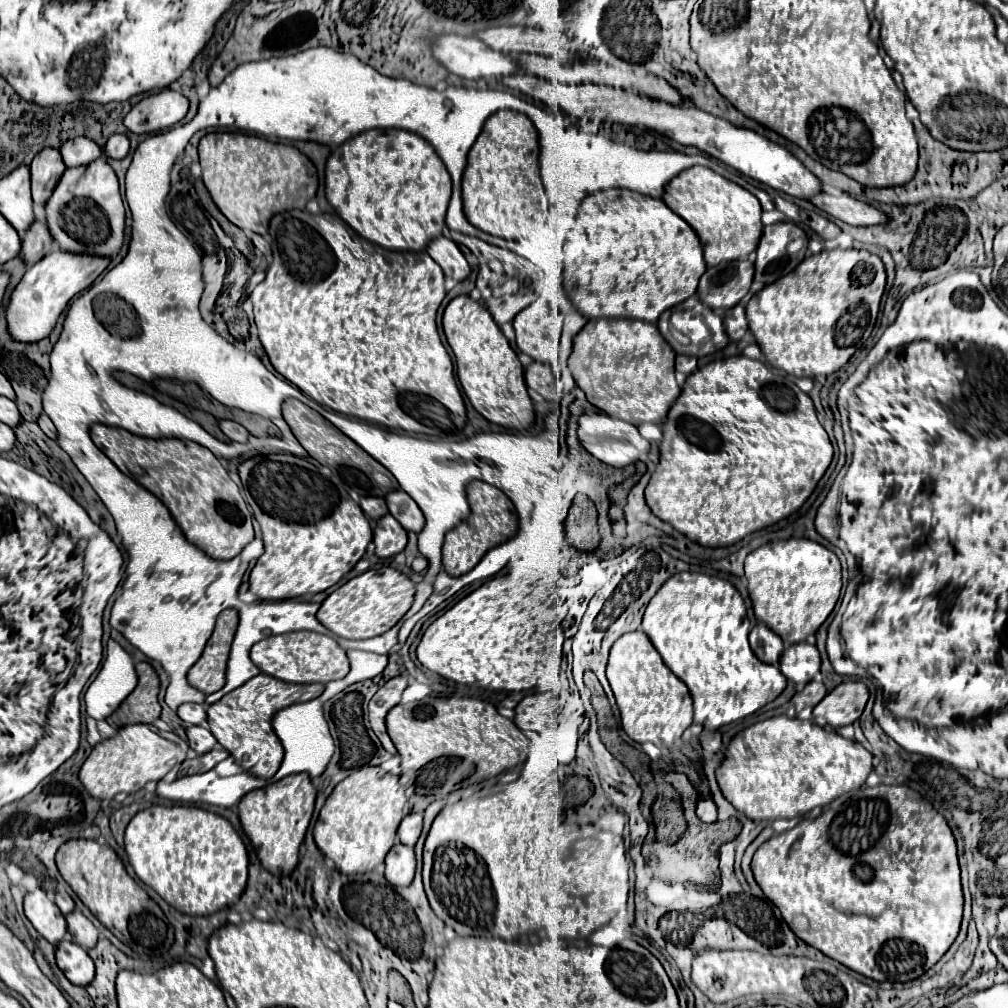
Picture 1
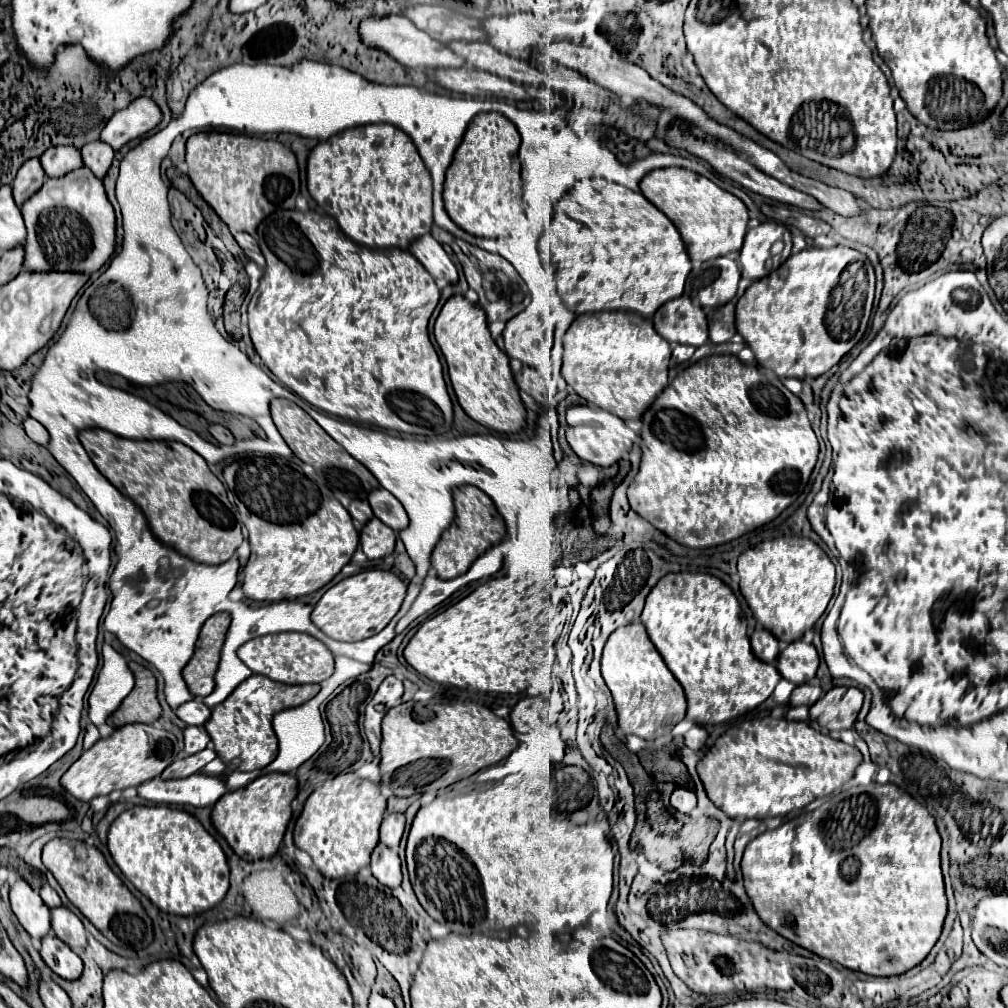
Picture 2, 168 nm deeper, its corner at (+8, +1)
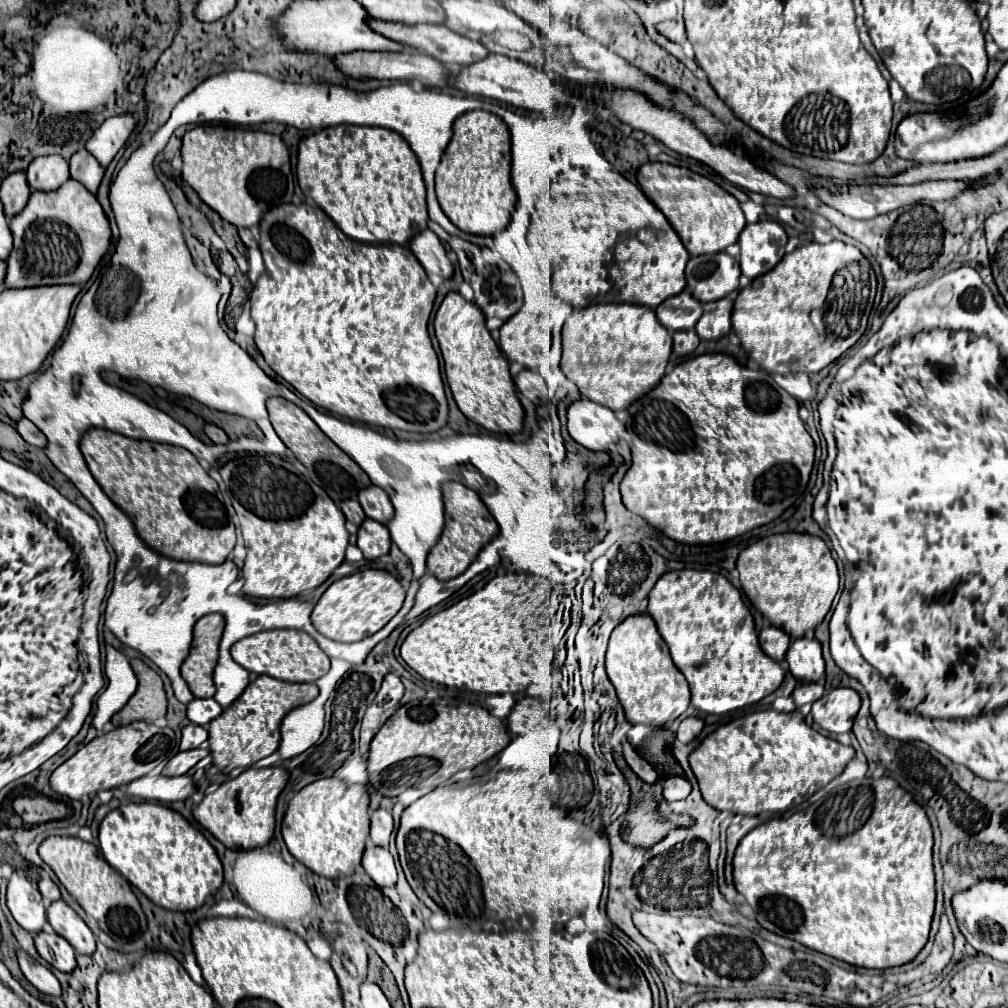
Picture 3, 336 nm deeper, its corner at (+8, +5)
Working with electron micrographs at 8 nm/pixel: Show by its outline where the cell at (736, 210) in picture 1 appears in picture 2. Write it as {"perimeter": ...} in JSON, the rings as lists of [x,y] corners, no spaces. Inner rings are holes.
{"perimeter":[[[665,167],[655,169],[647,177],[643,177],[639,187],[641,193],[659,211],[663,211],[671,221],[675,221],[687,245],[687,253],[693,261],[709,261],[741,249],[743,237],[747,233],[749,211],[739,197],[717,187],[707,177],[683,167]]]}

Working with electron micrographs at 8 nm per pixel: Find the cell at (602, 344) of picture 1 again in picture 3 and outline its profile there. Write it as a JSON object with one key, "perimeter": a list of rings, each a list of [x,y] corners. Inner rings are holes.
{"perimeter":[[[597,303],[585,309],[573,311],[563,325],[563,357],[561,371],[571,379],[583,397],[593,399],[599,405],[609,407],[611,411],[627,409],[637,397],[643,397],[661,381],[665,375],[665,367],[671,355],[671,335],[657,321],[655,311],[645,305],[631,303]]]}

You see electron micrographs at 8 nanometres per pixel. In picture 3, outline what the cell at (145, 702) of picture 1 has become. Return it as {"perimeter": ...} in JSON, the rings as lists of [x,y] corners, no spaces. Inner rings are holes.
{"perimeter":[[[131,659],[131,667],[139,679],[139,687],[137,693],[129,699],[129,705],[125,705],[125,709],[121,709],[121,713],[111,719],[115,727],[133,721],[155,721],[167,711],[167,697],[161,677],[141,659]]]}

